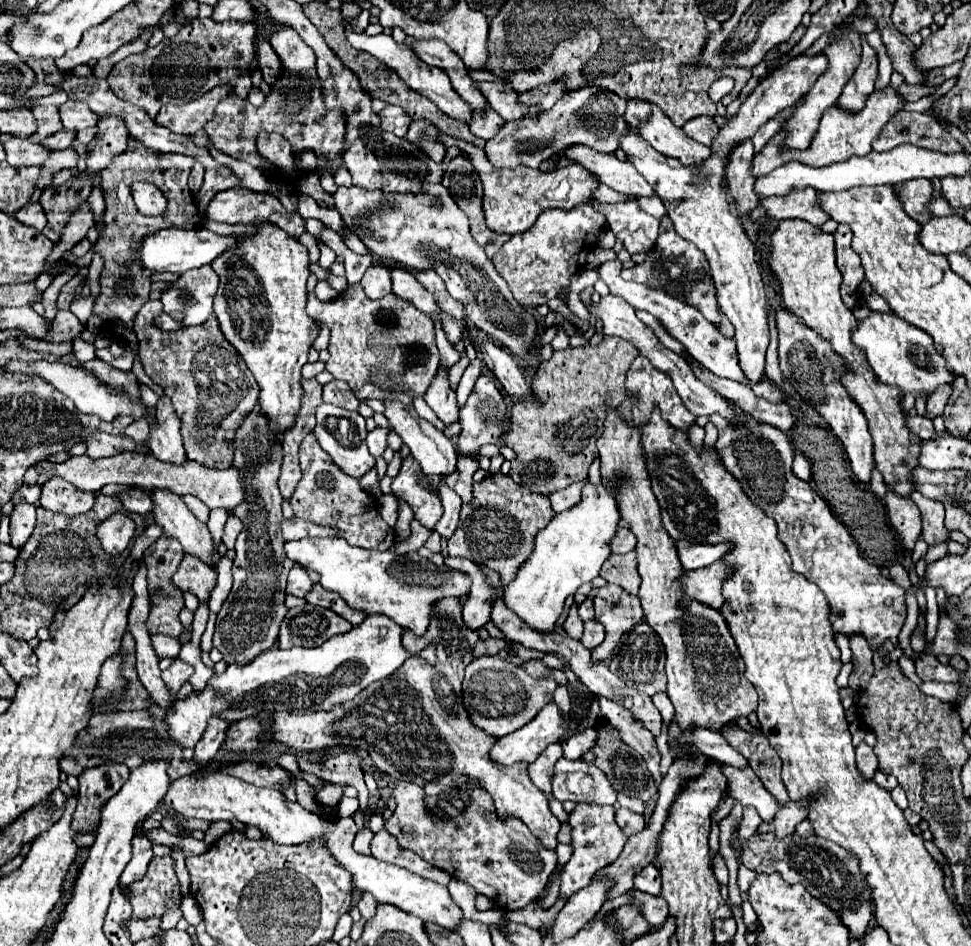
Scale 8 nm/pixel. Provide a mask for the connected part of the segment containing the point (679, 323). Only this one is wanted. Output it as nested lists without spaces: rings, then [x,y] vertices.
[[[611,260],[611,262],[605,262],[601,268],[599,268],[599,276],[601,280],[609,286],[611,294],[615,296],[621,296],[623,300],[627,300],[635,310],[645,310],[645,312],[651,312],[659,322],[663,322],[665,330],[677,338],[685,348],[687,352],[707,370],[711,370],[715,376],[721,376],[721,378],[729,378],[729,380],[737,380],[737,382],[743,382],[743,384],[749,384],[747,378],[743,376],[741,368],[739,368],[739,362],[737,362],[737,350],[735,350],[735,342],[725,338],[719,330],[715,330],[713,324],[709,324],[703,314],[699,314],[699,310],[695,310],[693,306],[681,302],[679,298],[673,298],[661,290],[647,290],[645,284],[637,284],[637,282],[625,282],[621,278],[621,262],[619,260]]]

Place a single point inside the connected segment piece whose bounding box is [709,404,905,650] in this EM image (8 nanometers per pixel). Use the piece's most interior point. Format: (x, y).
(759, 456)

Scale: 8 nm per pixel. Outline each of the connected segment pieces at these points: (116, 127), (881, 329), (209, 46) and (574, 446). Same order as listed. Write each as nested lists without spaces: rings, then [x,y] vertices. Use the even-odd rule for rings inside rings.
[[[103,116],[97,124],[97,136],[87,146],[87,172],[99,174],[105,170],[117,154],[125,152],[127,140],[129,134],[123,126],[123,120],[115,116]]]
[[[871,312],[871,316],[859,320],[857,328],[851,334],[851,340],[865,352],[865,358],[873,368],[875,376],[883,384],[901,388],[905,394],[907,392],[913,392],[915,396],[919,396],[921,392],[931,394],[939,384],[943,382],[951,384],[955,380],[955,376],[945,368],[943,356],[937,354],[931,336],[895,314]]]
[[[197,18],[177,36],[165,38],[157,48],[121,60],[107,80],[117,98],[143,108],[149,118],[155,118],[163,104],[191,102],[223,84],[229,84],[237,96],[245,98],[251,90],[249,68],[255,56],[253,40],[257,26],[257,22],[213,22],[211,18],[203,18],[201,22],[201,18]]]
[[[605,336],[599,346],[557,350],[549,362],[537,366],[531,390],[535,390],[539,406],[527,400],[513,406],[511,426],[505,434],[505,446],[515,452],[509,476],[519,486],[549,494],[587,478],[587,468],[597,456],[595,442],[603,432],[607,406],[615,408],[625,400],[625,372],[637,354],[639,350],[631,342]]]

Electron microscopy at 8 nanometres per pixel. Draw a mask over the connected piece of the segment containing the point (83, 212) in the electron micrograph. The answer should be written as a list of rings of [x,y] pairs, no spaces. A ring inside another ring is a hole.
[[[83,202],[83,206],[79,206],[79,210],[75,210],[75,214],[71,214],[71,218],[67,220],[67,226],[63,228],[59,242],[55,244],[55,250],[51,250],[51,258],[47,258],[47,266],[43,268],[43,272],[47,272],[55,262],[59,262],[63,258],[63,252],[71,250],[77,242],[87,238],[87,232],[93,224],[93,210],[87,202]]]

